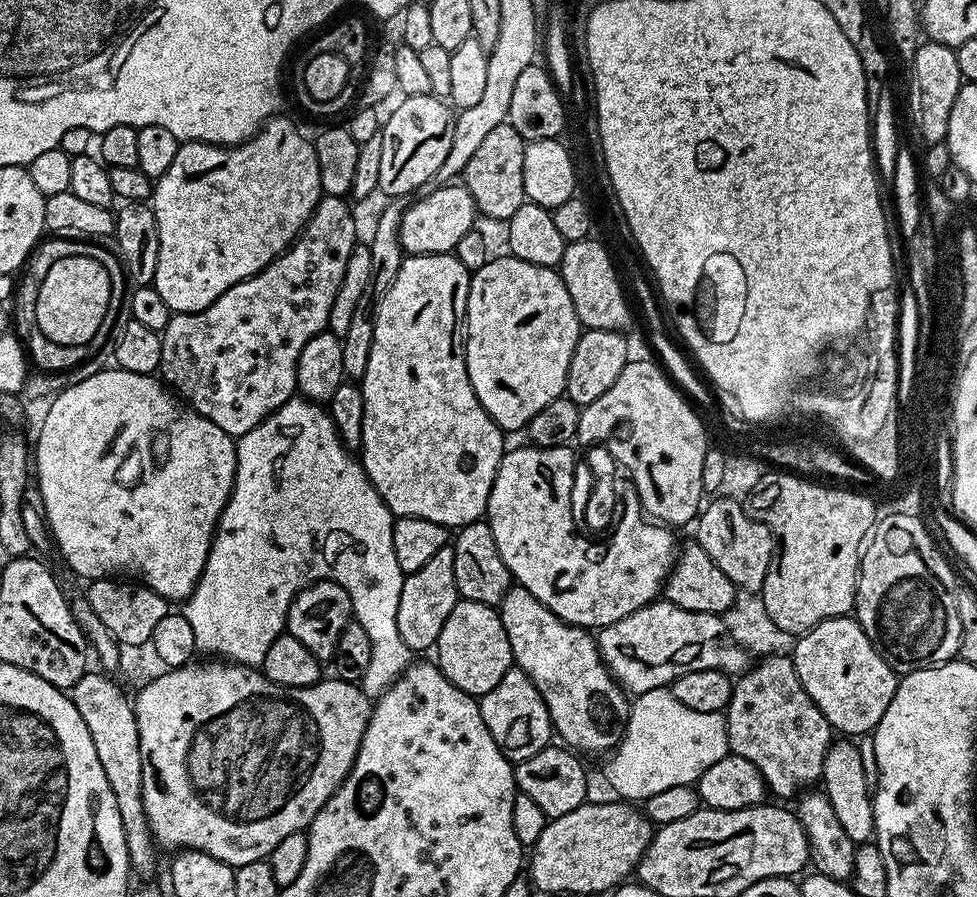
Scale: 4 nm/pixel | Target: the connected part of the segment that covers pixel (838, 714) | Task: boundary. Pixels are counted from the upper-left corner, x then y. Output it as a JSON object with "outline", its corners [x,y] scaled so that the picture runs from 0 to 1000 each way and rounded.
{"outline":[[[871,686],[842,691],[828,705],[822,706],[812,718],[815,719],[809,724],[811,741],[815,744],[815,750],[825,774],[829,774],[833,787],[841,792],[845,805],[852,813],[857,817],[865,816],[868,819],[865,822],[868,823],[876,823],[872,821],[880,821],[883,816],[892,817],[899,809],[903,796],[907,796],[911,778],[915,778],[919,751],[906,738],[903,729],[899,729],[899,725],[893,719],[880,695]]]}

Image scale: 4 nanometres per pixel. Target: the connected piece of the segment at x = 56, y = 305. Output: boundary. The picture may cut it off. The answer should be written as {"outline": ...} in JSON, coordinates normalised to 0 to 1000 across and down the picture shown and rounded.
{"outline":[[[61,290],[61,294],[49,303],[45,326],[41,326],[41,361],[45,361],[45,370],[49,370],[53,379],[78,384],[78,379],[90,379],[90,375],[98,370],[102,352],[106,352],[106,339],[111,339],[111,308],[106,308],[106,299],[102,299],[102,294],[94,294],[94,290]]]}

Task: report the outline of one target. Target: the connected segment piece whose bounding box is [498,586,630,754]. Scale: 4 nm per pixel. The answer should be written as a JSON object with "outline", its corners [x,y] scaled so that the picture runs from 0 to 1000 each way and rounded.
{"outline":[[[531,653],[521,656],[510,674],[510,681],[514,689],[514,698],[518,698],[518,711],[522,711],[522,725],[527,744],[539,751],[542,760],[547,760],[551,774],[555,774],[555,783],[559,783],[559,792],[565,802],[568,819],[574,821],[578,825],[574,826],[582,835],[594,841],[625,839],[639,822],[639,812],[643,808],[645,780],[618,741],[611,710],[603,701],[572,691],[559,674],[547,667],[547,662],[542,662],[542,658]]]}

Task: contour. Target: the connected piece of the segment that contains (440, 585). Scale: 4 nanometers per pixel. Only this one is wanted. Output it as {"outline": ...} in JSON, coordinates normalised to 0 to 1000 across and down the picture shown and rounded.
{"outline":[[[460,609],[448,613],[432,635],[415,641],[411,667],[407,667],[407,707],[411,707],[411,716],[426,729],[433,728],[430,727],[433,722],[441,724],[448,707],[452,707],[452,698],[456,698],[456,689],[461,689],[461,680],[465,680],[468,668],[465,613]]]}

